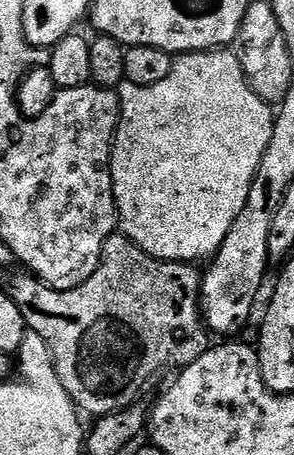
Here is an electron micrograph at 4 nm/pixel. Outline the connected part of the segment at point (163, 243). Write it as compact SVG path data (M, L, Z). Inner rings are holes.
M213 50L210 52L186 52L177 55L172 61L172 69L166 78L148 86L138 86L127 82L119 85L120 93L120 127L116 129L116 138L112 146L112 189L116 195L116 215L123 235L133 240L146 254L156 260L183 260L185 262L207 261L215 256L222 246L226 234L230 234L230 226L242 214L242 206L246 206L246 198L250 194L250 186L256 177L258 166L262 162L262 154L266 154L274 112L270 105L252 89L244 76L243 66L232 50Z

